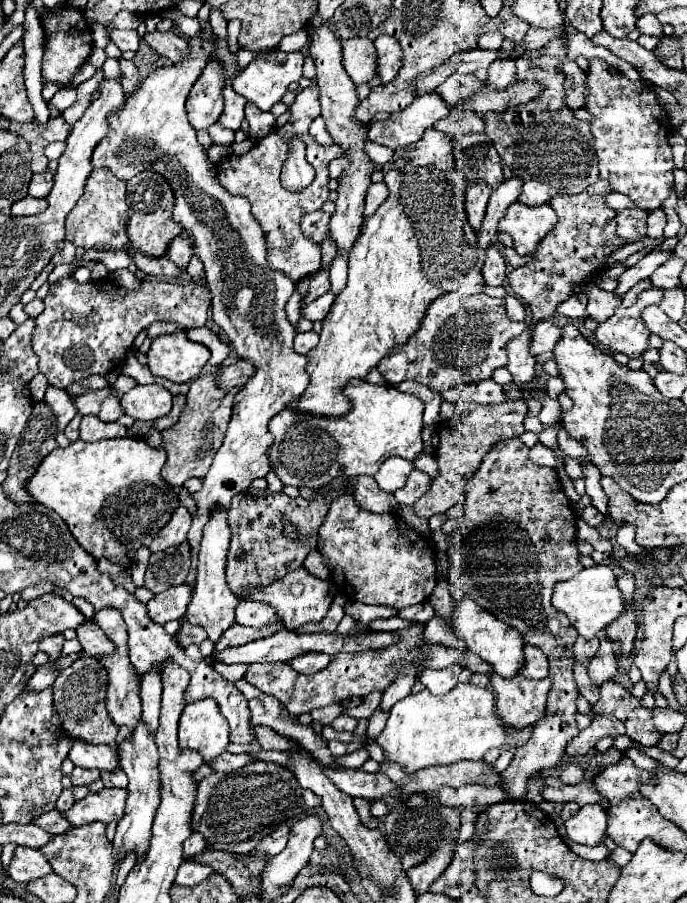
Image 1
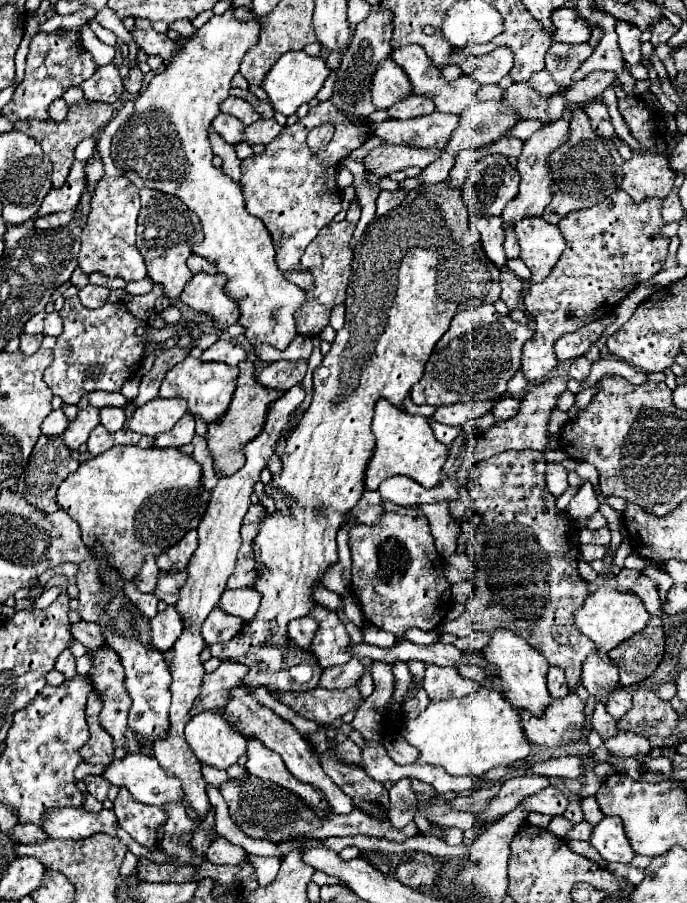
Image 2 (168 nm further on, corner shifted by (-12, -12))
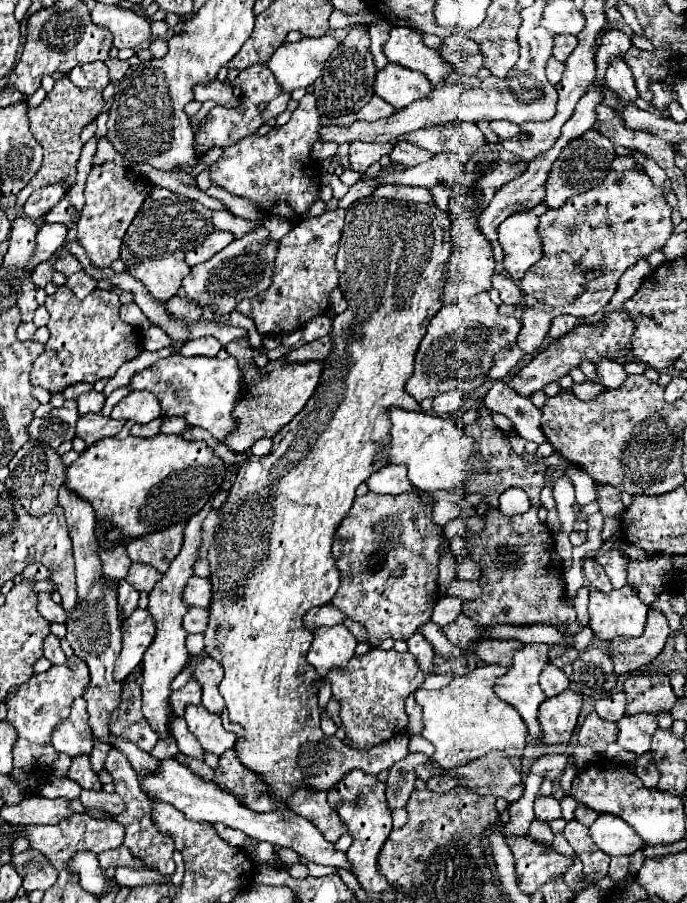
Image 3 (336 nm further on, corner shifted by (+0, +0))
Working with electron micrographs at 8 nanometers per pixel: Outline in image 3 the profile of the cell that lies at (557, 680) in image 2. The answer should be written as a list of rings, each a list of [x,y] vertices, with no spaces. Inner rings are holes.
[[[548,664],[544,668],[544,672],[540,674],[540,688],[544,690],[544,694],[548,698],[552,698],[552,696],[558,696],[560,692],[568,690],[570,688],[570,680],[560,668],[556,668],[554,664]]]

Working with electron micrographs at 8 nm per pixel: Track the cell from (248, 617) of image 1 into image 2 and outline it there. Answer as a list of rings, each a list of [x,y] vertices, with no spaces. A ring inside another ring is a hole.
[[[304,616],[304,618],[296,618],[292,622],[288,622],[286,626],[288,630],[288,642],[300,648],[310,648],[312,642],[312,632],[316,632],[316,620]]]

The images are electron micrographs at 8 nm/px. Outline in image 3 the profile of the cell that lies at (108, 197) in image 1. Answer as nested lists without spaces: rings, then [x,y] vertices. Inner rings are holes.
[[[104,162],[90,170],[84,188],[84,210],[76,228],[78,240],[86,248],[94,266],[106,268],[114,260],[118,260],[122,238],[152,188],[154,184],[148,178],[134,172],[132,168],[124,168],[114,162]]]

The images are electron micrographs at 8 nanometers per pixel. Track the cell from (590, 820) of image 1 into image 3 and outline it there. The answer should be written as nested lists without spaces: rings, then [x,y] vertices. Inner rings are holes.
[[[598,816],[590,826],[590,836],[608,856],[630,856],[644,846],[640,836],[618,816]]]

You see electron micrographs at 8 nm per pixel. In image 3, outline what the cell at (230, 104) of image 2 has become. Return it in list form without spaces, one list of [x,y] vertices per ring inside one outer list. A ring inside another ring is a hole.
[[[214,80],[212,84],[196,84],[192,88],[192,92],[194,92],[194,100],[196,102],[214,100],[218,106],[230,106],[230,108],[232,106],[236,108],[240,104],[240,100],[234,98],[234,94],[232,94],[230,84],[220,82],[220,80]]]

